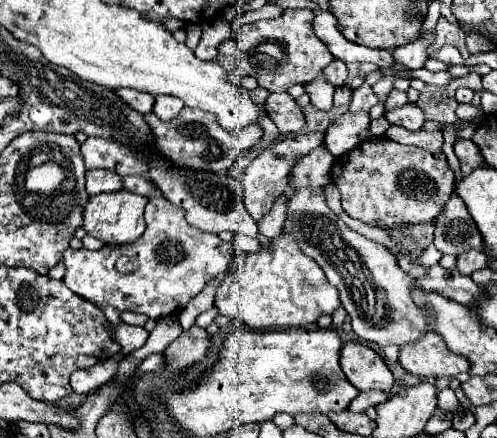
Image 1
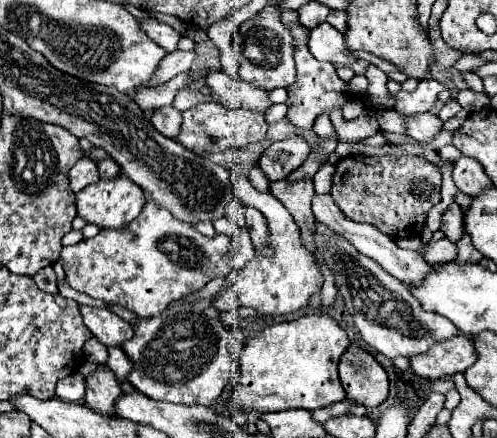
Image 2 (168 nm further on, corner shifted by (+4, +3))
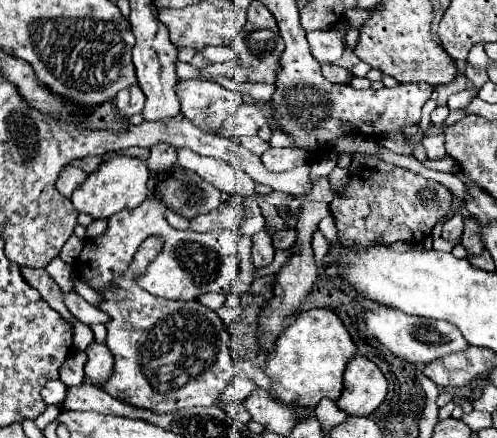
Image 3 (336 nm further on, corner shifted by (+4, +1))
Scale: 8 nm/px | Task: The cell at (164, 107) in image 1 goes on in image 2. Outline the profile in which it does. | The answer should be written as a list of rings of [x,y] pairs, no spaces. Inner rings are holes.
[[[163,106],[157,108],[151,114],[151,124],[167,138],[175,138],[179,134],[179,126],[181,126],[181,112],[175,106]]]

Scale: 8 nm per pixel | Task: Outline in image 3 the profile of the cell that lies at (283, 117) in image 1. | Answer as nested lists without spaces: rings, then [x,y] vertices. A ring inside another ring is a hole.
[[[179,80],[175,92],[181,102],[183,118],[209,134],[217,134],[225,118],[241,106],[241,94],[207,80]]]

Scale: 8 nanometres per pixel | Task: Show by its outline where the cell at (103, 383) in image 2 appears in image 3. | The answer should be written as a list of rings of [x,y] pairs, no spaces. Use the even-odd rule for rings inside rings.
[[[93,342],[91,348],[87,348],[87,364],[85,364],[85,382],[99,386],[105,382],[113,372],[113,358],[105,344]]]

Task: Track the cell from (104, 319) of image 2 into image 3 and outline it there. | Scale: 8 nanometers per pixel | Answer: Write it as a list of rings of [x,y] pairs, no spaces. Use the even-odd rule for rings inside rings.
[[[65,292],[63,294],[63,302],[65,302],[65,306],[69,308],[69,312],[75,316],[75,318],[79,318],[81,322],[85,322],[87,326],[91,326],[91,324],[105,324],[107,320],[109,320],[109,316],[105,314],[105,312],[101,312],[97,306],[93,306],[93,304],[89,304],[87,300],[83,300],[77,292]]]

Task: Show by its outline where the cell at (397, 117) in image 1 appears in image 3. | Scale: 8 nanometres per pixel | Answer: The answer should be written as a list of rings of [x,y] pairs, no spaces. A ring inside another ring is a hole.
[[[435,134],[435,136],[425,136],[423,138],[423,146],[427,150],[427,158],[429,160],[443,160],[447,158],[445,146],[443,146],[443,136]]]

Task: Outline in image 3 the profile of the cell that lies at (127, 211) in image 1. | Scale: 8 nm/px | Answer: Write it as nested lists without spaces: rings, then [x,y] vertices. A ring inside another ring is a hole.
[[[115,156],[103,160],[99,170],[91,172],[85,178],[85,182],[77,186],[77,190],[71,196],[71,202],[79,212],[91,214],[93,218],[109,218],[125,208],[137,208],[149,196],[149,188],[147,188],[149,178],[151,174],[143,160],[131,156]]]

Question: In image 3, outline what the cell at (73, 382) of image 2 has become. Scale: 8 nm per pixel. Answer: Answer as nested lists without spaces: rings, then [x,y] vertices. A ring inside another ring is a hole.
[[[51,380],[47,386],[43,386],[43,402],[47,402],[47,406],[61,406],[65,392],[67,386],[61,380]]]

